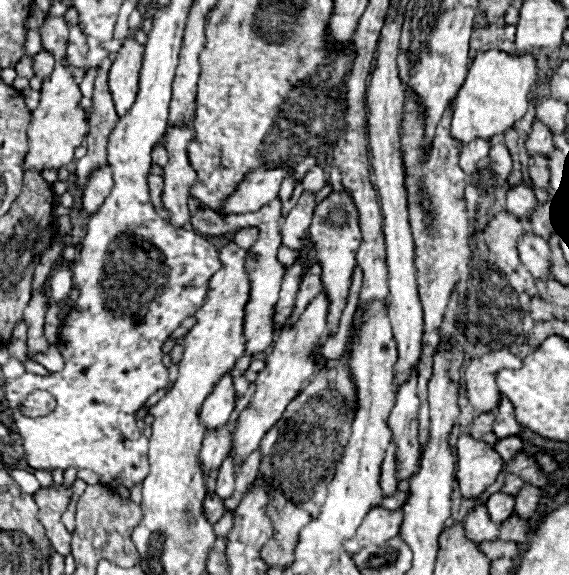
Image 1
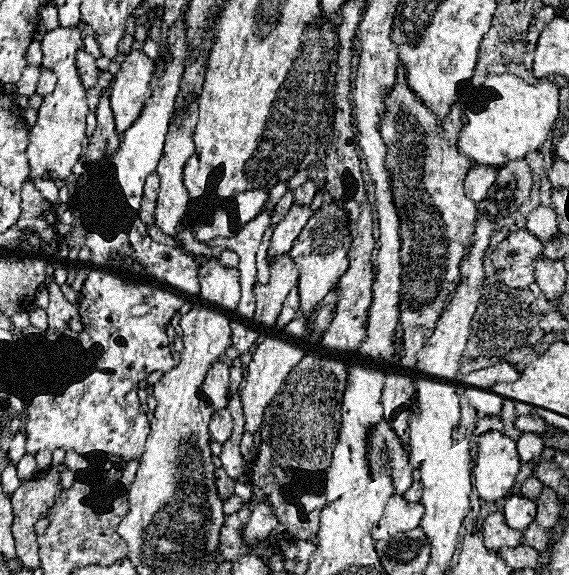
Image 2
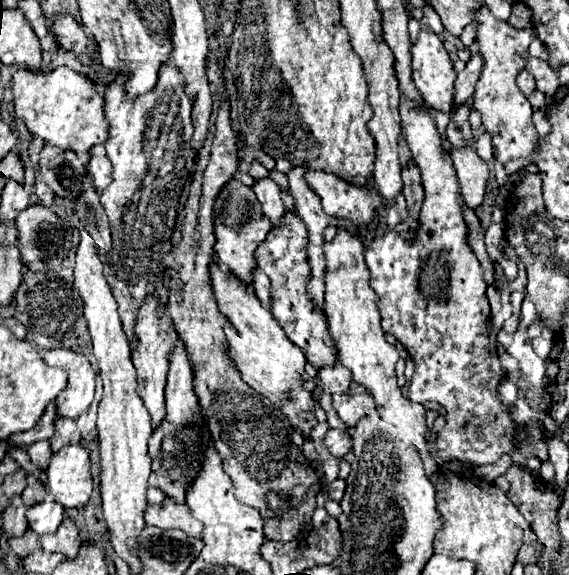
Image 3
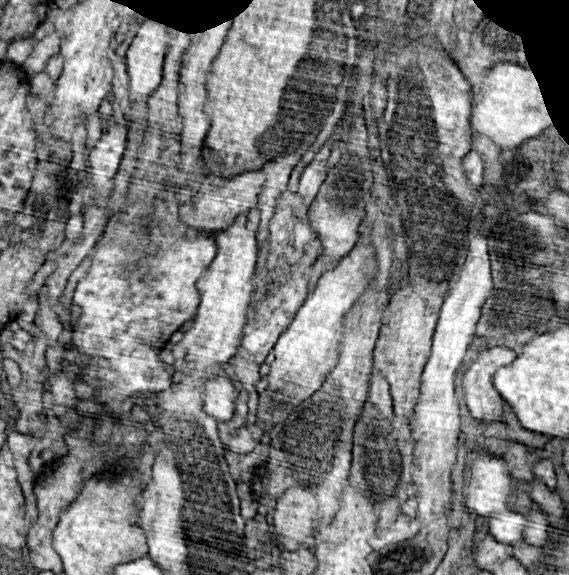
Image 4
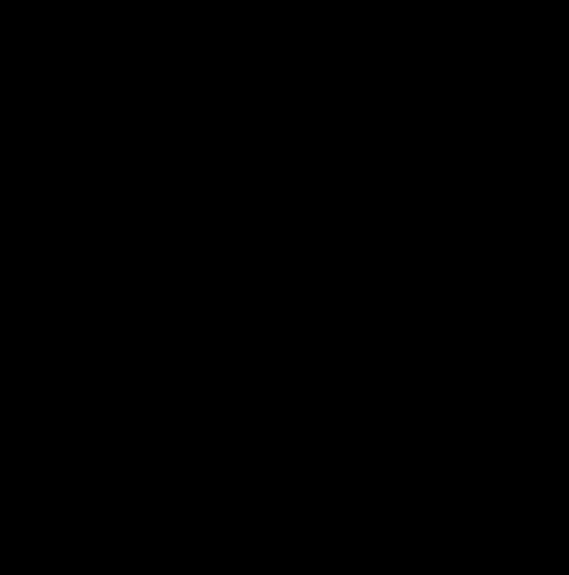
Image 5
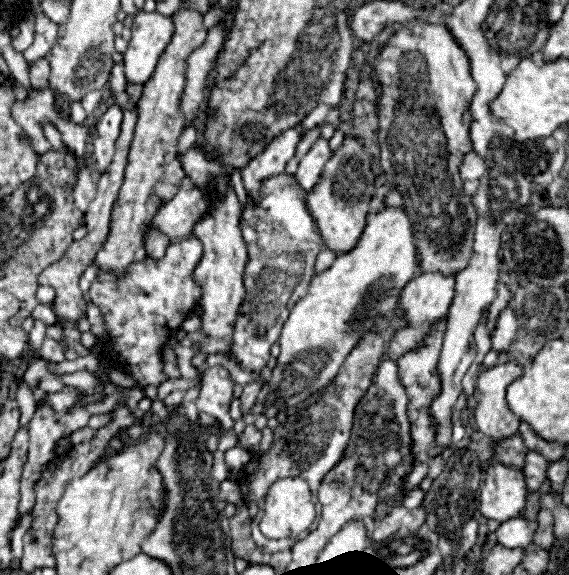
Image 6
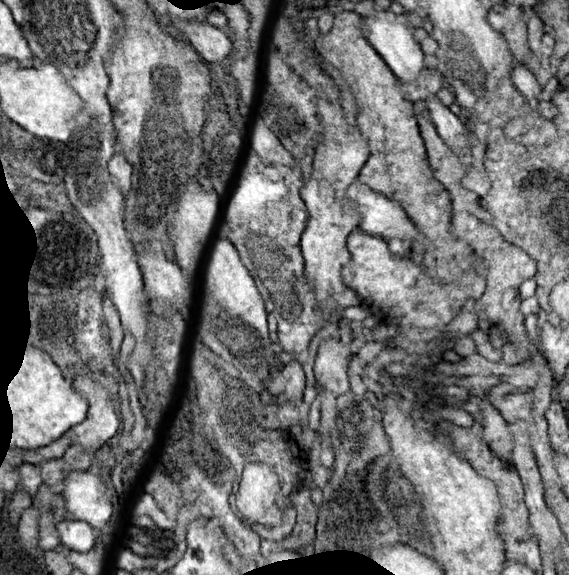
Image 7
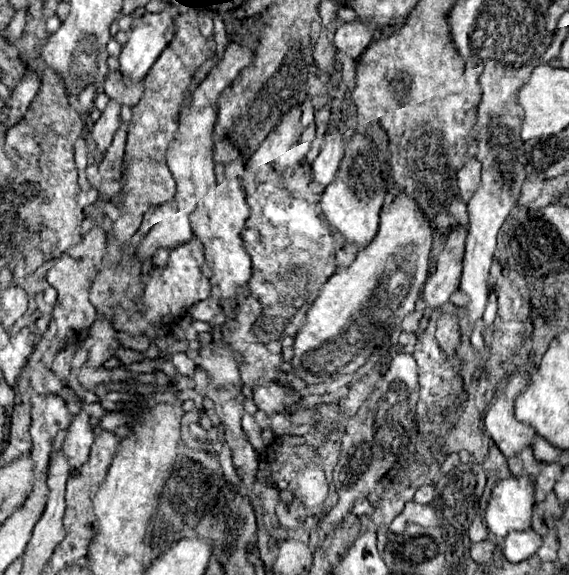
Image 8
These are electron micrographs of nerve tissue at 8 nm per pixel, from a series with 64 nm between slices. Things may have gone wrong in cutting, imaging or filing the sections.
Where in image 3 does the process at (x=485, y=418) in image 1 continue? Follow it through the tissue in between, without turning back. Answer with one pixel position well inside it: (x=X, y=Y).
(x=66, y=431)

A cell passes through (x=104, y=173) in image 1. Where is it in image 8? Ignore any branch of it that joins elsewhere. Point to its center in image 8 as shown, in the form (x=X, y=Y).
(x=103, y=133)

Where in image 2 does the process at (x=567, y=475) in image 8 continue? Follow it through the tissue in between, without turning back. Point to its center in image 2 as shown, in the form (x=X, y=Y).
(x=563, y=459)

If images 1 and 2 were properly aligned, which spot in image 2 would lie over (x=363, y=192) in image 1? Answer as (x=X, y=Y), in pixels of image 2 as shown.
(x=353, y=217)

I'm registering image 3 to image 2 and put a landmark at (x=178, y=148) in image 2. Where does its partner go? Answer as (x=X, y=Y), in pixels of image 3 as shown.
(x=384, y=126)

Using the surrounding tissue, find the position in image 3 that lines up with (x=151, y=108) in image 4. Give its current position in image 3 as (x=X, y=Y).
(x=425, y=112)

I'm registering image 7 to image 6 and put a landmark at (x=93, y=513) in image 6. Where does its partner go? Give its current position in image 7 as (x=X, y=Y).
(x=464, y=509)

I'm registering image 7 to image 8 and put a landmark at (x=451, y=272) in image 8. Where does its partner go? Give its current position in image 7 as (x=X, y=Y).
(x=149, y=265)

